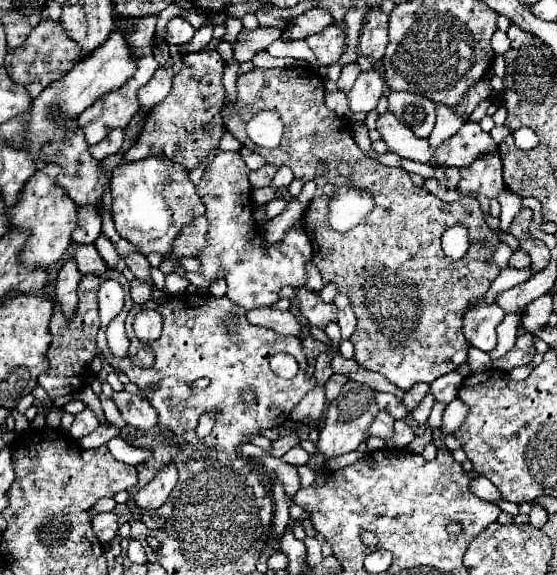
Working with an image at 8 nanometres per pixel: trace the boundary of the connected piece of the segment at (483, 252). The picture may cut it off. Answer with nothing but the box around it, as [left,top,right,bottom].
[222,67,500,391]

